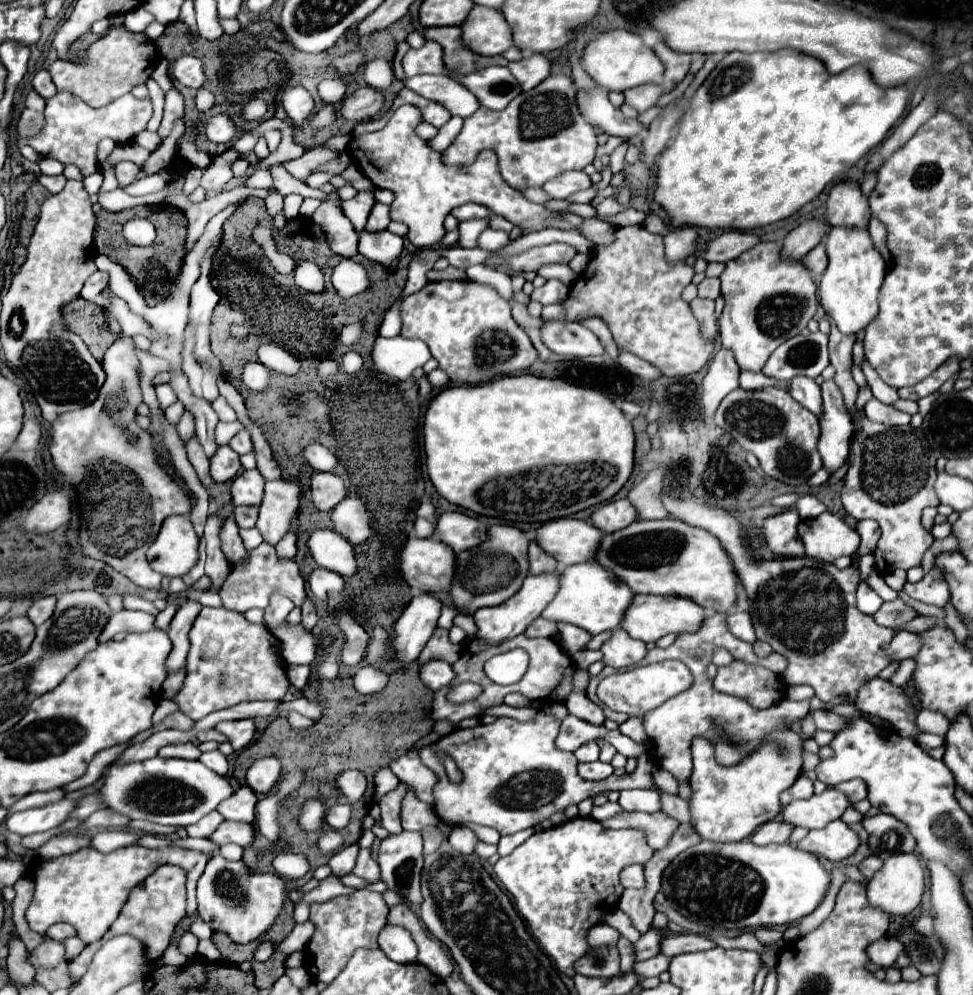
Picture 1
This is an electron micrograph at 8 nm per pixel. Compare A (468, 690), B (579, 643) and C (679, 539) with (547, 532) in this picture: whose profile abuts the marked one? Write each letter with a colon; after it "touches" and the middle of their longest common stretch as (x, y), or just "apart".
A: apart
B: apart
C: touches (596, 546)

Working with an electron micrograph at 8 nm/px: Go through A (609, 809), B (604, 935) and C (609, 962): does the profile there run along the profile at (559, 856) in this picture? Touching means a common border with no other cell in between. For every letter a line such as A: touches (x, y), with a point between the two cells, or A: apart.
A: touches (596, 818)
B: touches (586, 934)
C: touches (579, 959)

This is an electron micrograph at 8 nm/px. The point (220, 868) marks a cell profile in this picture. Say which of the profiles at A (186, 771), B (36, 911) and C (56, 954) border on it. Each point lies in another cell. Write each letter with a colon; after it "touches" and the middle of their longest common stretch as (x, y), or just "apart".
A: apart
B: touches (196, 884)
C: apart

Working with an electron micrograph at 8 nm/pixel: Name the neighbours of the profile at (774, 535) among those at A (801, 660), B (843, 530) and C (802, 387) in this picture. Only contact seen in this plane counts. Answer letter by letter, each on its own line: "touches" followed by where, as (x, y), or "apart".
A: touches (790, 558)
B: touches (800, 538)
C: apart

